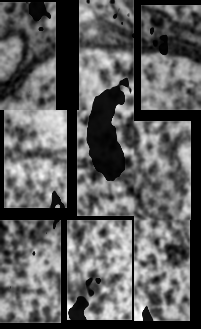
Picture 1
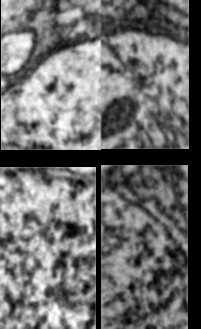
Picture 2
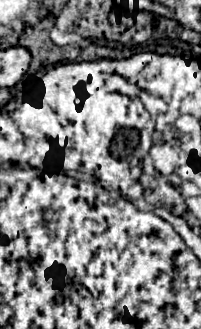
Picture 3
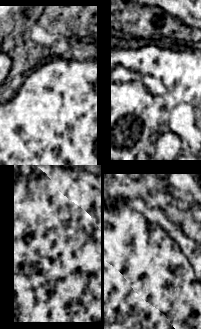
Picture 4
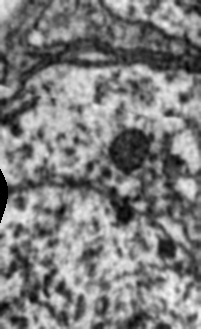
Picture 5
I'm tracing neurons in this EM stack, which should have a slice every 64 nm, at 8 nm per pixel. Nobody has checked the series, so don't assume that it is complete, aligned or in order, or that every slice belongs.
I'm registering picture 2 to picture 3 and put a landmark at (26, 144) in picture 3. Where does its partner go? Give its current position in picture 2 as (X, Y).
(24, 131)

